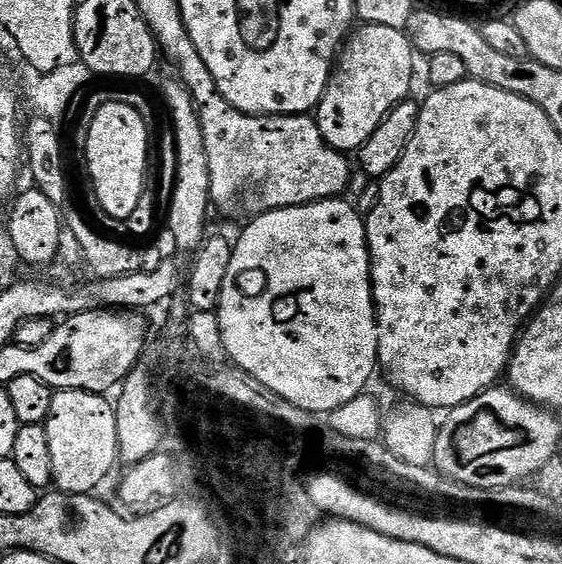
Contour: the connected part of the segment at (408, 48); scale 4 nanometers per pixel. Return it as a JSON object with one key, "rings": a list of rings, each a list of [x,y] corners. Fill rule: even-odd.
{"rings":[[[367,24],[359,28],[360,31],[357,29],[345,41],[326,92],[314,111],[326,144],[341,152],[359,151],[360,146],[374,136],[374,128],[378,128],[385,116],[405,101],[412,90],[414,47],[411,37],[398,28]]]}

